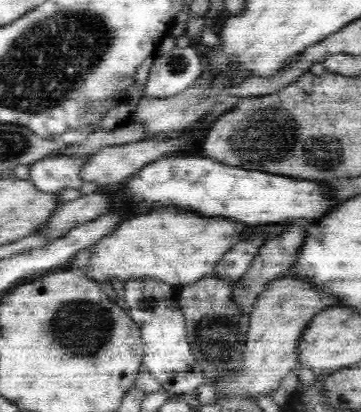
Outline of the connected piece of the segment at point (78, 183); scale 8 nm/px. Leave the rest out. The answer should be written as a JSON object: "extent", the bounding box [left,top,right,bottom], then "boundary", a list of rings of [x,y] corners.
{"extent":[29,155,87,191],"boundary":[[[51,155],[29,167],[29,180],[39,191],[61,191],[66,188],[81,188],[84,184],[79,178],[80,170],[84,168],[87,158],[67,158]]]}

